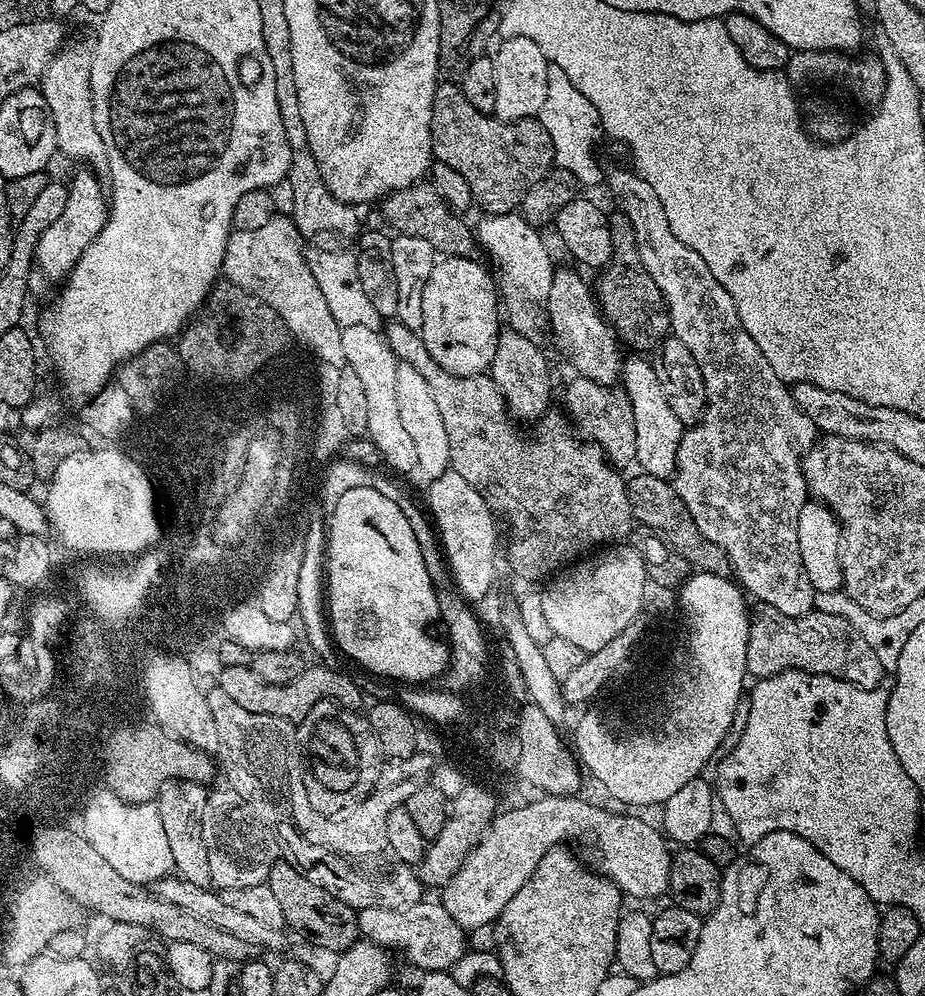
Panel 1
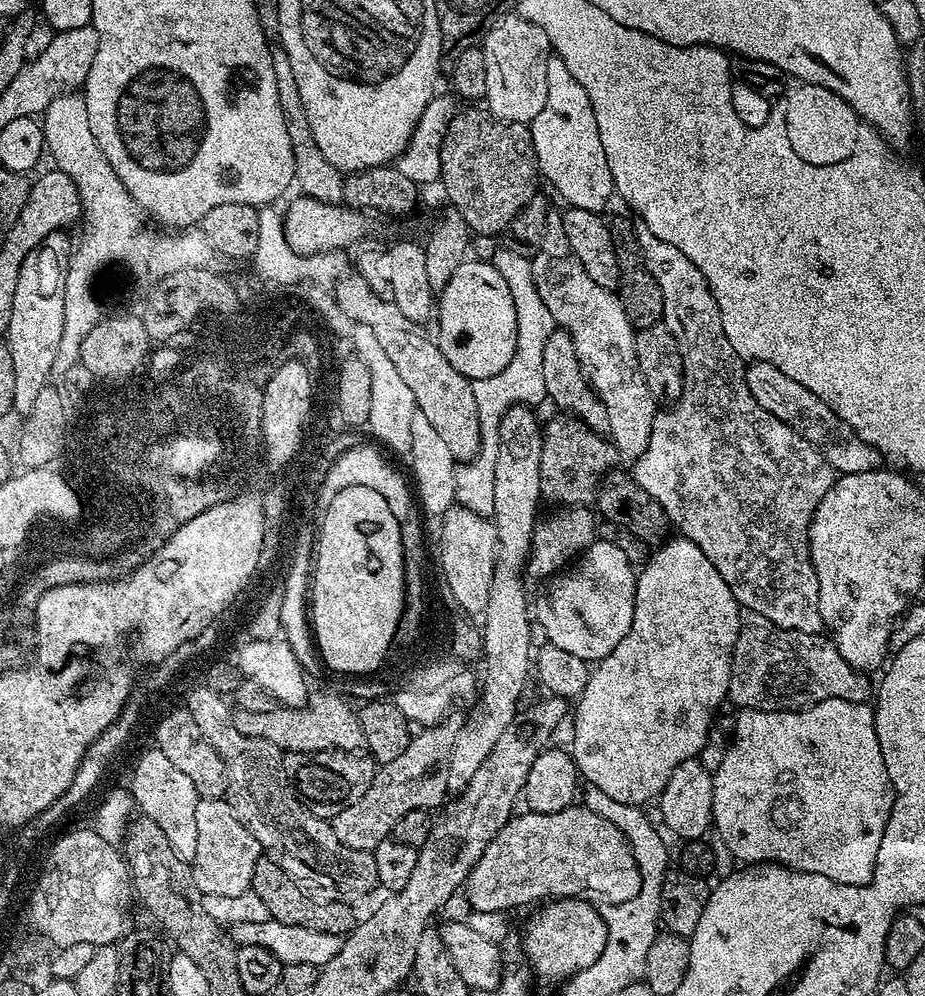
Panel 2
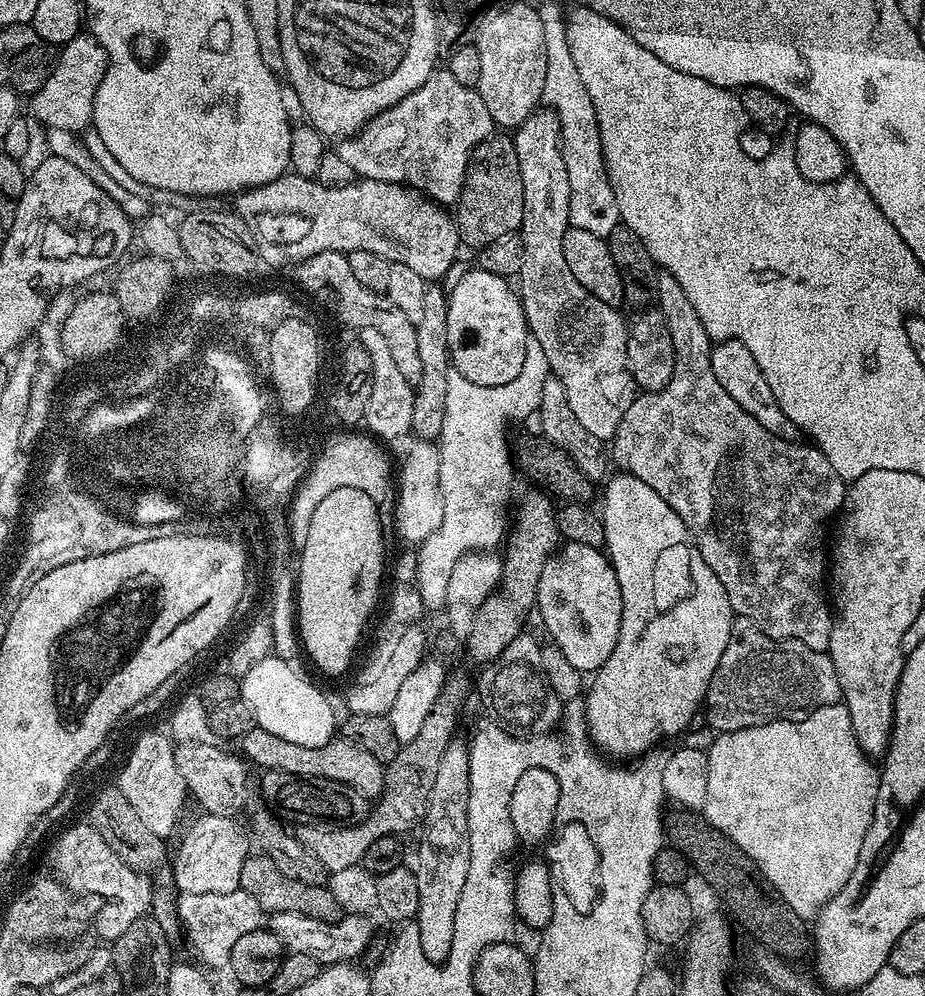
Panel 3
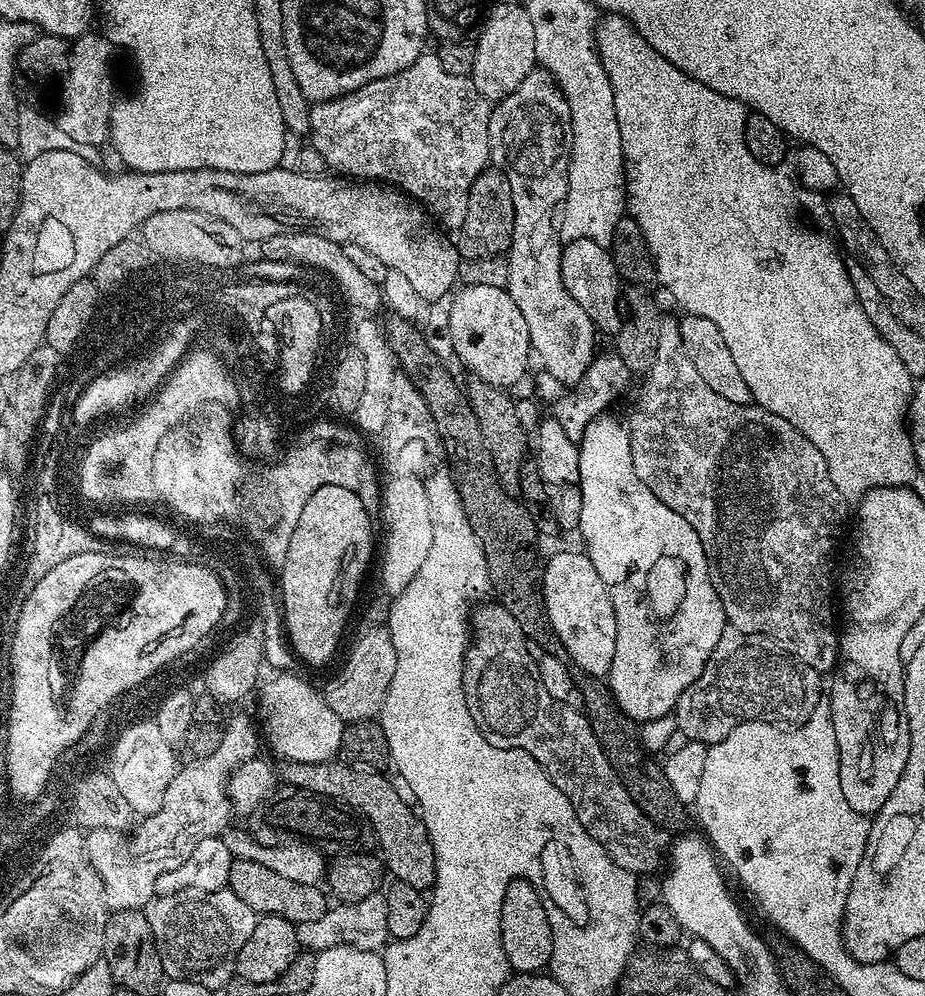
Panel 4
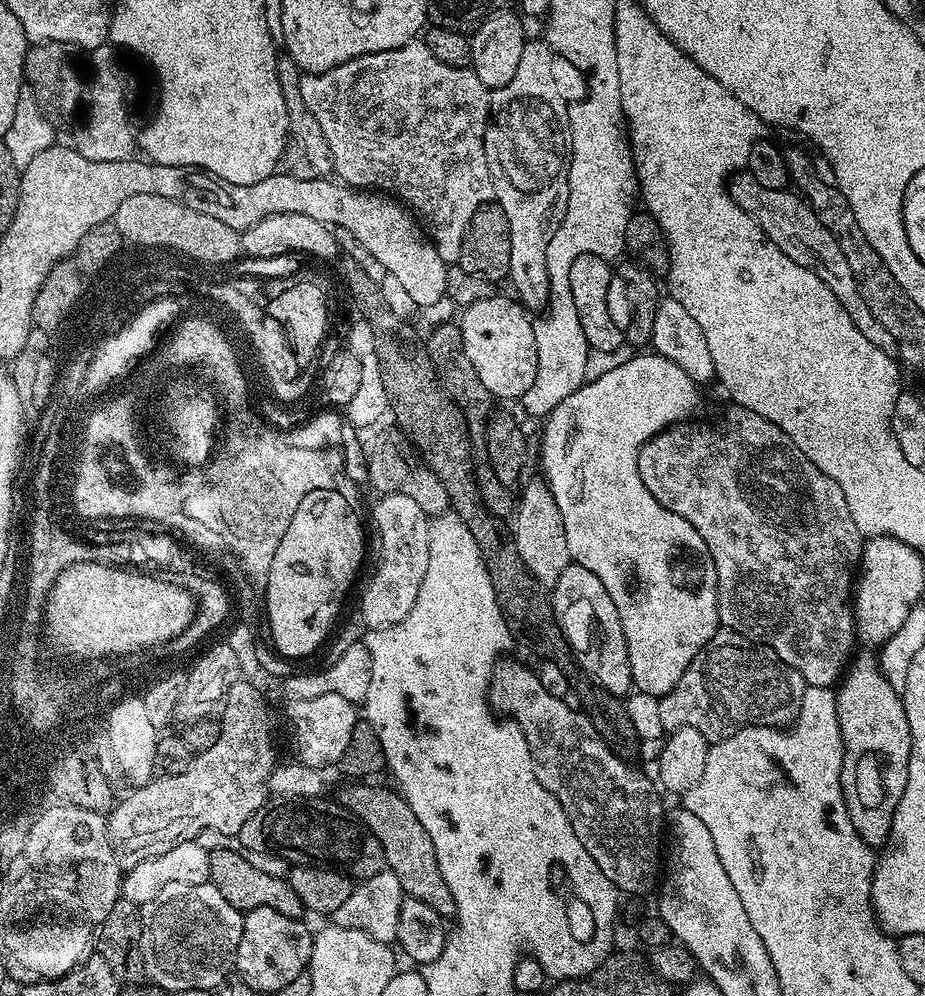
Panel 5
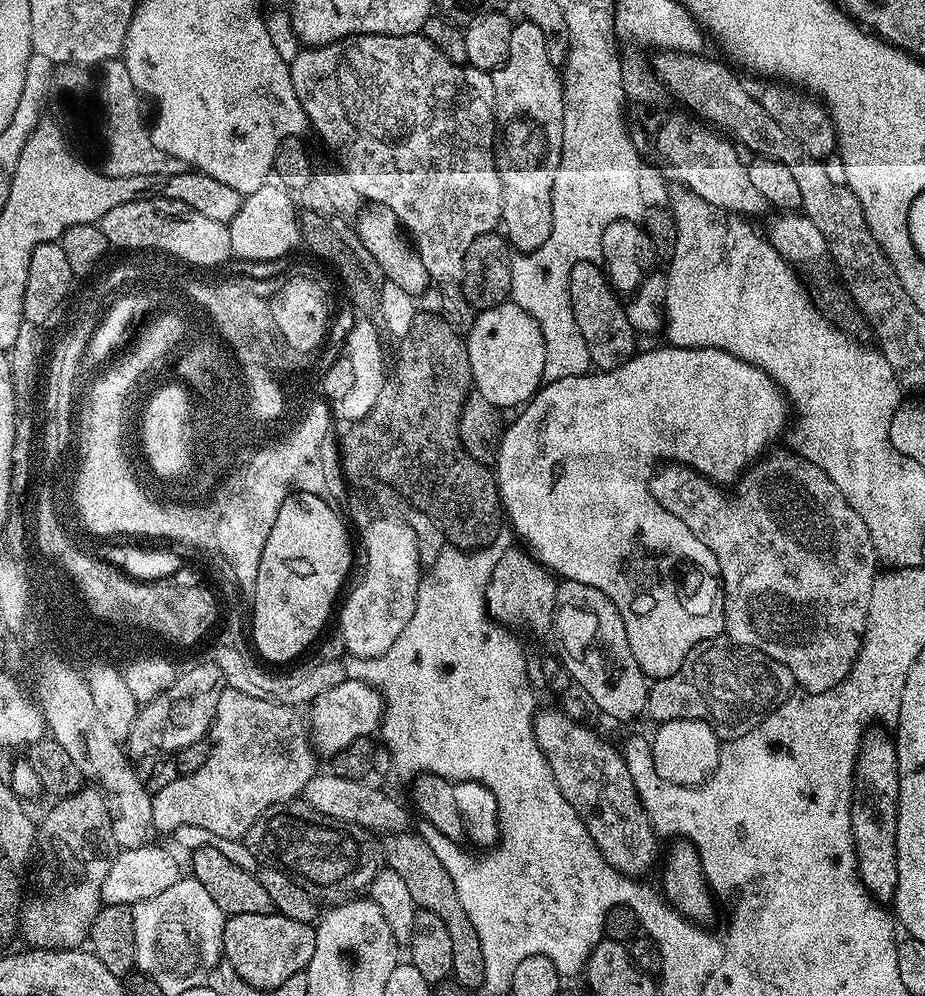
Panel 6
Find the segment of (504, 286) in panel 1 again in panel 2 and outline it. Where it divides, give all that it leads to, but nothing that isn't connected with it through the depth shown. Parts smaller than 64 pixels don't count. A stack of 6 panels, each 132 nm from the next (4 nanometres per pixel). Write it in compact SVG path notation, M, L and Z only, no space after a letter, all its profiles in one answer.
M500 250L492 257L492 263L510 289L517 317L518 336L515 338L515 354L501 374L471 381L475 406L478 408L479 430L488 428L488 432L480 432L480 451L476 456L471 461L459 463L456 467L456 476L468 476L468 480L464 480L464 488L468 488L468 492L472 492L476 484L480 484L480 480L476 480L476 468L480 468L480 464L488 464L488 484L494 484L497 430L504 411L517 406L537 406L536 404L545 401L547 392L543 381L542 354L545 353L550 334L556 330L552 315L539 297L537 287L534 286L531 259L527 255L516 256L508 250Z

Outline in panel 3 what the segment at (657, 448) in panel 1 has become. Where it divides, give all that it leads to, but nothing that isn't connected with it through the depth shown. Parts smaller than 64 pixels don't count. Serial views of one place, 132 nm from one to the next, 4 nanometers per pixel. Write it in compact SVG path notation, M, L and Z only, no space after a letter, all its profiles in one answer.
M537 110L532 112L528 118L524 122L520 124L520 127L515 129L514 135L511 137L512 145L514 146L514 150L518 154L518 170L522 174L522 222L520 223L519 230L519 238L521 240L521 268L518 273L518 281L520 280L520 284L518 283L518 295L520 297L520 304L524 308L524 317L526 318L526 322L528 323L528 331L538 340L539 345L542 346L542 353L546 354L546 359L549 362L549 366L551 368L551 375L554 375L558 378L558 382L562 382L562 390L566 390L566 402L570 402L570 410L574 413L574 418L578 418L578 422L582 422L582 426L586 426L586 430L590 430L590 434L594 434L594 438L598 438L602 442L611 441L612 435L618 430L618 422L622 422L622 414L626 414L626 410L630 408L630 402L636 399L638 395L638 389L636 387L636 383L632 381L632 375L630 374L630 370L628 369L628 359L626 358L626 338L628 337L628 326L625 320L625 317L620 317L621 314L617 309L611 308L610 306L606 306L606 302L598 302L598 298L594 298L594 294L590 294L590 290L586 290L586 286L582 286L578 282L578 278L574 278L574 274L570 274L570 266L566 266L566 254L562 254L562 238L566 234L566 230L569 225L568 220L568 211L570 210L570 183L569 183L569 175L566 172L566 162L563 160L563 150L561 148L560 142L560 123L558 122L558 118L556 117L556 113L551 110Z

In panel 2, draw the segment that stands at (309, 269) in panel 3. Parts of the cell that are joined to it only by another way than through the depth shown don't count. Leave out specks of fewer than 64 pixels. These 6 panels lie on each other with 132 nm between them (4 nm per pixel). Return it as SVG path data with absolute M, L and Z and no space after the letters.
M358 274L341 276L334 284L334 291L337 294L339 305L343 305L348 315L354 318L354 324L370 326L370 330L374 330L374 334L382 346L382 351L389 356L390 362L394 362L394 367L398 369L398 375L406 381L410 394L414 394L418 411L426 414L430 426L434 426L434 430L438 430L442 442L446 442L446 447L454 459L458 462L471 461L480 451L478 408L475 406L472 385L462 374L458 374L458 370L454 370L454 366L450 366L450 362L446 362L439 343L433 337L431 340L424 333L425 325L410 322L410 318L404 317L402 310L398 310L398 306L391 300L384 300L378 294L374 294L372 287Z

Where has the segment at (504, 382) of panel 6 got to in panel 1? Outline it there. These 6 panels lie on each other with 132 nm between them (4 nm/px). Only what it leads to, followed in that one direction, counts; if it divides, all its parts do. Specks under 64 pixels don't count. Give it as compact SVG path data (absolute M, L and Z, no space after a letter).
M444 256L437 259L434 270L430 270L430 278L422 294L420 337L426 350L430 350L430 358L434 358L434 362L438 362L442 370L455 376L482 376L492 367L492 359L502 331L502 308L498 303L498 291L497 285L493 283L493 273L489 272L476 261L476 258Z

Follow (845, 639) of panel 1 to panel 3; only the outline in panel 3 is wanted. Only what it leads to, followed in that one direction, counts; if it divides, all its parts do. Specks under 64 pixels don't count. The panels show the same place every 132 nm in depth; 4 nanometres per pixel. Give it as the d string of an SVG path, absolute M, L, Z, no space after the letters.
M736 616L730 630L730 642L718 662L718 670L710 678L710 686L704 695L702 716L713 733L733 732L750 726L769 724L771 720L804 720L822 706L839 705L842 700L838 674L827 652L810 650L797 640L775 640L766 635L754 622L744 616Z

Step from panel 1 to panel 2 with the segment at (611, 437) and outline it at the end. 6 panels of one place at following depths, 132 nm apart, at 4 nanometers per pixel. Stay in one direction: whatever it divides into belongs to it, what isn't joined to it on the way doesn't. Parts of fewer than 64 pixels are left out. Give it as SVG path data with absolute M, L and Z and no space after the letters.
M556 414L542 428L540 494L545 501L557 500L560 506L588 506L596 499L596 490L604 473L617 467L618 453L611 439L590 434L583 420L571 414Z

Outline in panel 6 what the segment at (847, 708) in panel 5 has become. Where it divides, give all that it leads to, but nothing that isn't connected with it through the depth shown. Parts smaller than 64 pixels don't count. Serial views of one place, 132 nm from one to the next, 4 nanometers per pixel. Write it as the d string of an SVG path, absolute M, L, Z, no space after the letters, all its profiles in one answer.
M869 735L860 746L856 759L856 773L852 779L852 837L856 847L858 861L858 878L864 884L864 891L877 901L891 901L896 895L898 882L898 850L896 835L898 834L898 798L900 797L900 775L896 765L896 746L891 739L884 736Z

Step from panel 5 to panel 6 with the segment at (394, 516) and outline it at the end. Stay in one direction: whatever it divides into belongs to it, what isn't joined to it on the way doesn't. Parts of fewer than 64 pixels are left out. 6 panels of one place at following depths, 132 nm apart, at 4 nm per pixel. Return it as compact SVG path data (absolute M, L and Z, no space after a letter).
M403 519L396 522L371 522L368 528L363 529L362 535L364 577L357 582L356 589L348 597L343 597L338 620L340 616L340 636L344 639L347 655L369 660L386 654L386 650L394 646L398 634L406 630L406 622L410 622L410 614L414 614L422 565L413 531L404 524Z

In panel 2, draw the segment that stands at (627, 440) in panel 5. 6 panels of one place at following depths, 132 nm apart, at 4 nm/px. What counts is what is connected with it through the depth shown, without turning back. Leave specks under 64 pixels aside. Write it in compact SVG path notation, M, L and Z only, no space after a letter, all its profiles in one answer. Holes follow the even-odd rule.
M683 538L672 539L665 539L657 547L661 548L656 553L653 551L639 569L636 578L636 593L634 594L634 622L630 622L630 630L626 634L626 638L622 638L622 642L618 642L618 646L614 646L614 650L610 650L610 654L589 671L586 690L582 690L582 694L574 704L570 753L576 761L576 769L585 781L586 779L589 780L587 783L591 787L602 791L614 802L644 806L647 800L655 801L659 797L660 791L666 786L670 774L674 774L674 770L678 770L678 766L682 766L682 762L697 759L703 753L704 745L708 742L708 732L712 728L712 721L717 719L718 713L721 711L721 709L719 710L720 703L725 703L728 694L730 670L732 669L732 651L740 629L740 614L742 611L740 603L734 598L732 587L724 581L722 574L718 574L718 570L714 570L710 558L706 554L702 554L702 550L698 550L694 542ZM667 582L672 582L672 584L674 582L684 582L682 592L672 590L674 598L678 596L678 604L674 604L674 612L672 610L668 612L668 606L672 606L672 604L668 604L668 594L670 592L668 592L666 586Z

